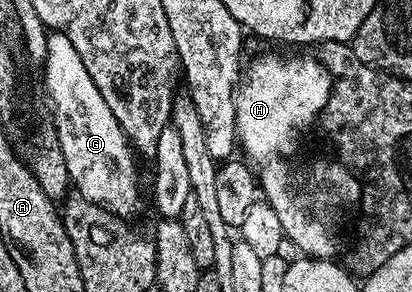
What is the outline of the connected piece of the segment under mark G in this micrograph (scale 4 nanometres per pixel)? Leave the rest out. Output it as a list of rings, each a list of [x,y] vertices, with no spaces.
[[[64,33],[46,34],[47,54],[43,57],[41,85],[47,88],[51,100],[50,112],[55,118],[55,130],[65,155],[65,167],[78,196],[86,201],[110,209],[112,213],[127,219],[139,209],[139,177],[135,174],[136,156],[123,128],[117,123],[109,103],[101,95],[97,83],[89,75],[77,47],[69,43]]]

